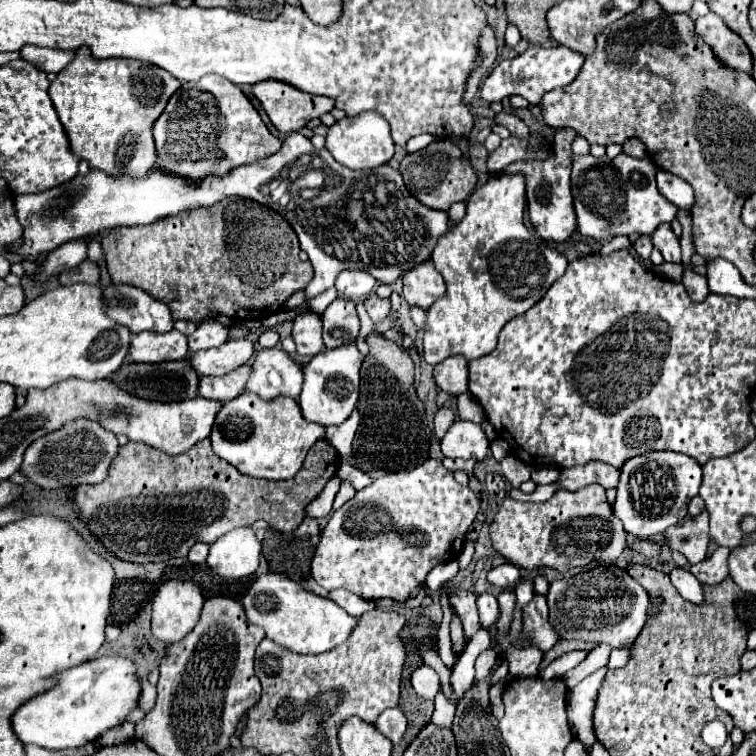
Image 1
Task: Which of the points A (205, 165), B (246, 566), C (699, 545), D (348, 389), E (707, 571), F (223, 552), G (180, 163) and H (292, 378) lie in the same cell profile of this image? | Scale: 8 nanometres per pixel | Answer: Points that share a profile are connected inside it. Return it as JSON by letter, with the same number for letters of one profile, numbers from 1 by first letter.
{"A":1,"B":2,"C":3,"D":4,"E":5,"F":2,"G":1,"H":6}

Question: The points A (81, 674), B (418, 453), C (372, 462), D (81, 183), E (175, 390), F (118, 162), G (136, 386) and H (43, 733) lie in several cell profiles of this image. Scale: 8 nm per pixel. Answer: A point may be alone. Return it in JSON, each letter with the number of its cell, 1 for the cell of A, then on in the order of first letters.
{"A":1,"B":2,"C":2,"D":3,"E":4,"F":5,"G":4,"H":1}

